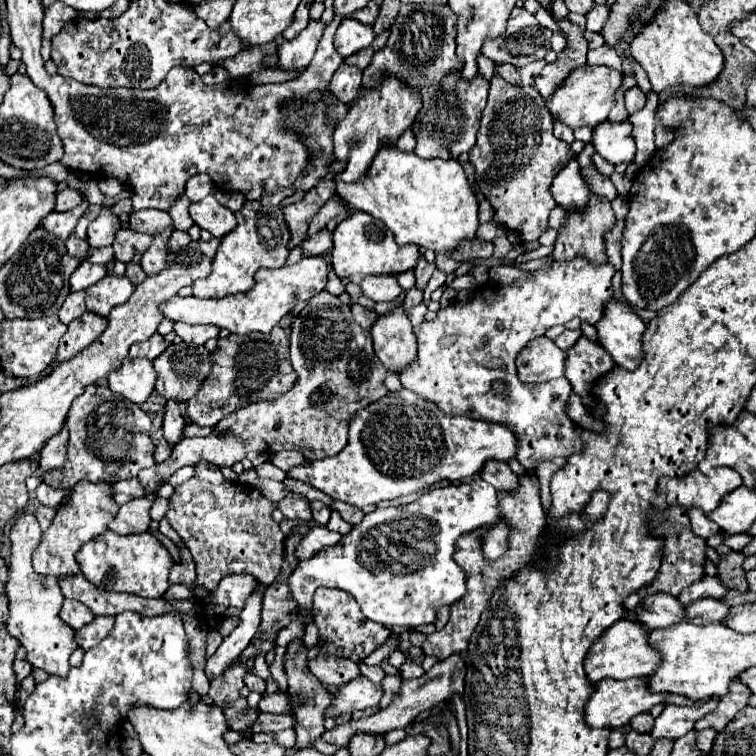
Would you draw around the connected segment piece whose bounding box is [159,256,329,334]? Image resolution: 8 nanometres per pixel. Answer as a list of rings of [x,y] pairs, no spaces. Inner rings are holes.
[[[309,256],[301,258],[293,266],[281,266],[275,270],[259,268],[255,274],[255,284],[245,294],[225,296],[225,298],[209,298],[199,300],[195,296],[181,298],[173,296],[171,300],[159,306],[161,314],[171,322],[185,322],[185,324],[215,324],[219,328],[227,328],[233,334],[249,334],[249,332],[269,332],[279,320],[295,308],[297,302],[309,300],[319,294],[327,284],[329,264],[323,256]]]

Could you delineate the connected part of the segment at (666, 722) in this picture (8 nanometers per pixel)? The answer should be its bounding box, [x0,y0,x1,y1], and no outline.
[651,698,717,740]

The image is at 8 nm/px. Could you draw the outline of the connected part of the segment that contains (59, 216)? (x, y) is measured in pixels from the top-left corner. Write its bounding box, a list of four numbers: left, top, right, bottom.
[41,200,89,242]

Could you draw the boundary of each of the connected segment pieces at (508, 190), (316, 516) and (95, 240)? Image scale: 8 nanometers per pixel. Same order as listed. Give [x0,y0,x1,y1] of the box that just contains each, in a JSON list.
[[469,76,571,242],[311,502,331,526],[87,208,121,248]]

